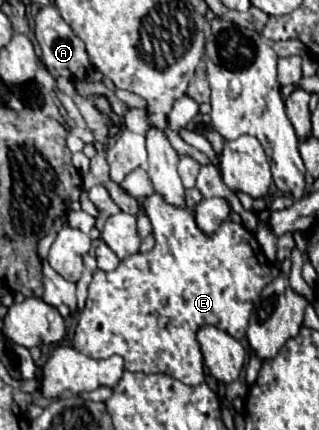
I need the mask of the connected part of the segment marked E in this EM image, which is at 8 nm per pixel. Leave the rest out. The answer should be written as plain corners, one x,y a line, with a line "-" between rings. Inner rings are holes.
153,193
145,197
143,209
153,225
155,247
149,253
135,253
119,263
111,273
95,271
89,285
89,299
79,317
73,347
87,357
107,359
111,355
121,355
125,359
127,371
141,373
165,373
185,385
199,385
203,375
203,355
195,339
197,327
215,325
227,331
235,339
245,337
249,315
253,309
251,301
257,301
261,289
271,283
271,263
265,259
261,247
255,241
255,235
249,233
243,225
225,221
215,235
203,235
193,219
193,213
165,203
161,195
-
157,317
169,317
169,323
163,331
157,327

